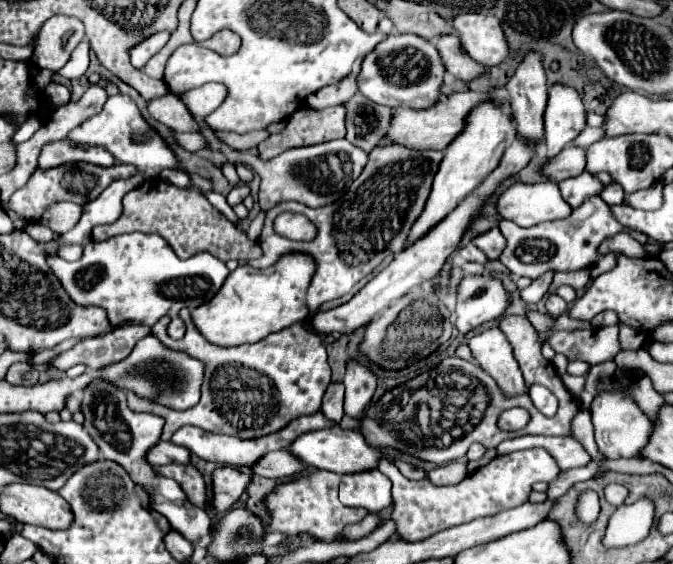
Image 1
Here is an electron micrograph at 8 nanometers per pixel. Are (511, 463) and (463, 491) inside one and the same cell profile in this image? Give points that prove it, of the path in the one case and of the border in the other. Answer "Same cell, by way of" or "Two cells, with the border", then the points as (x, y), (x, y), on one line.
Same cell, by way of (490, 482)

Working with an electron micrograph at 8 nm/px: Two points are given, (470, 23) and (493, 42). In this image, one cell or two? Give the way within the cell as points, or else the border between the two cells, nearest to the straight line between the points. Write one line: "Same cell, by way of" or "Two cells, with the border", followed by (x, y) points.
Same cell, by way of (480, 36)

